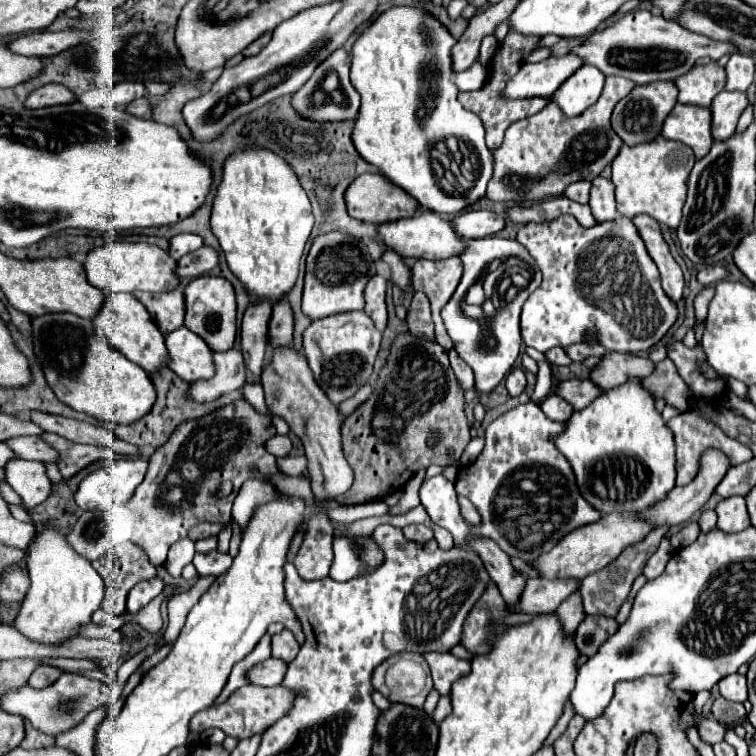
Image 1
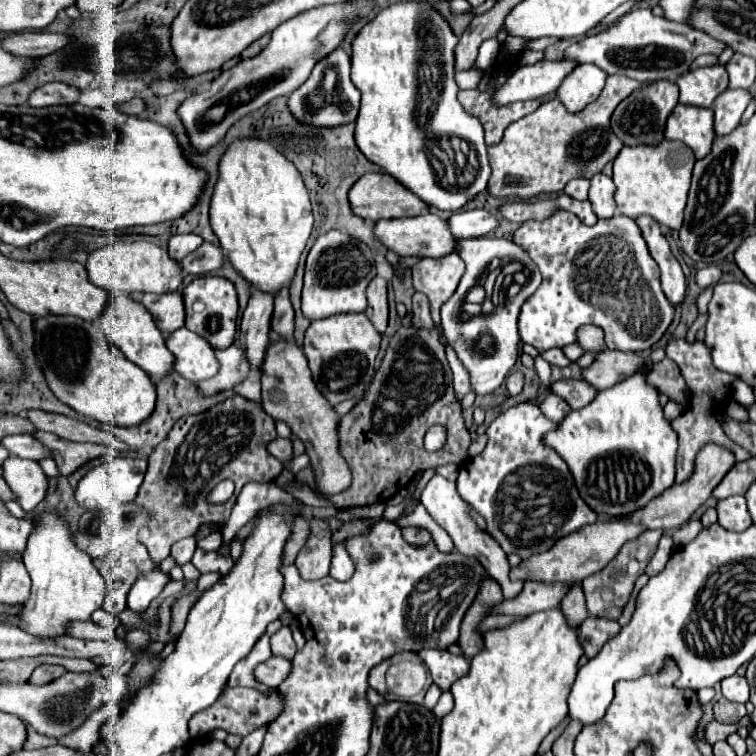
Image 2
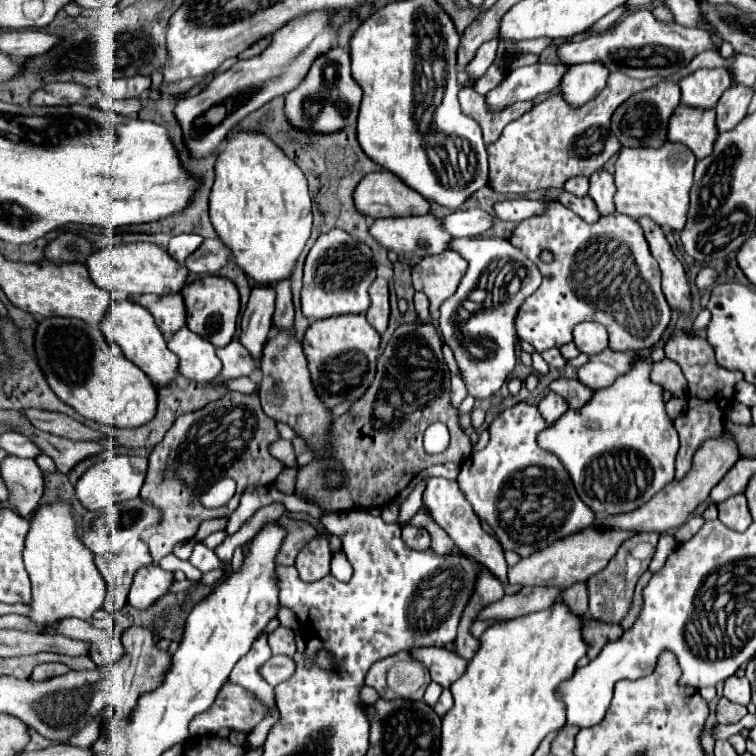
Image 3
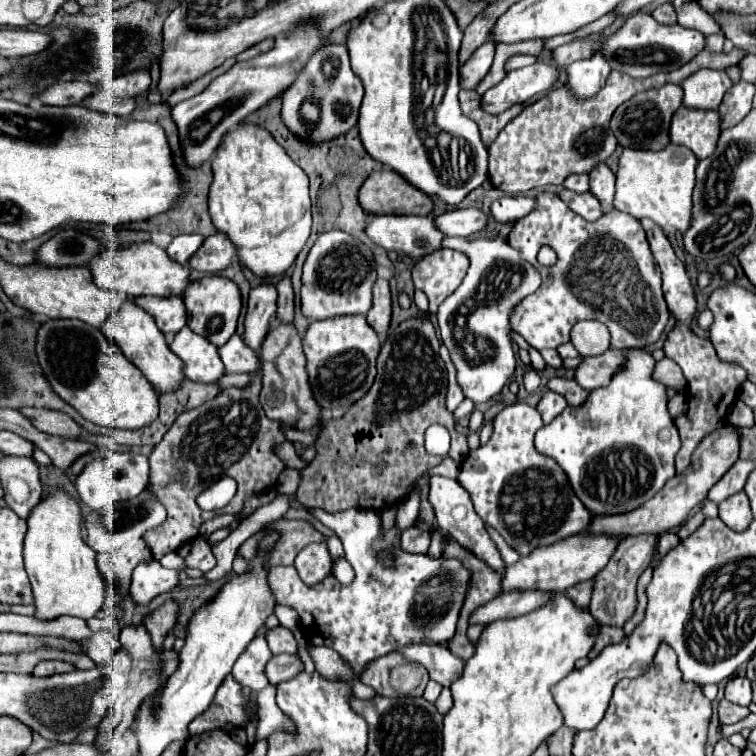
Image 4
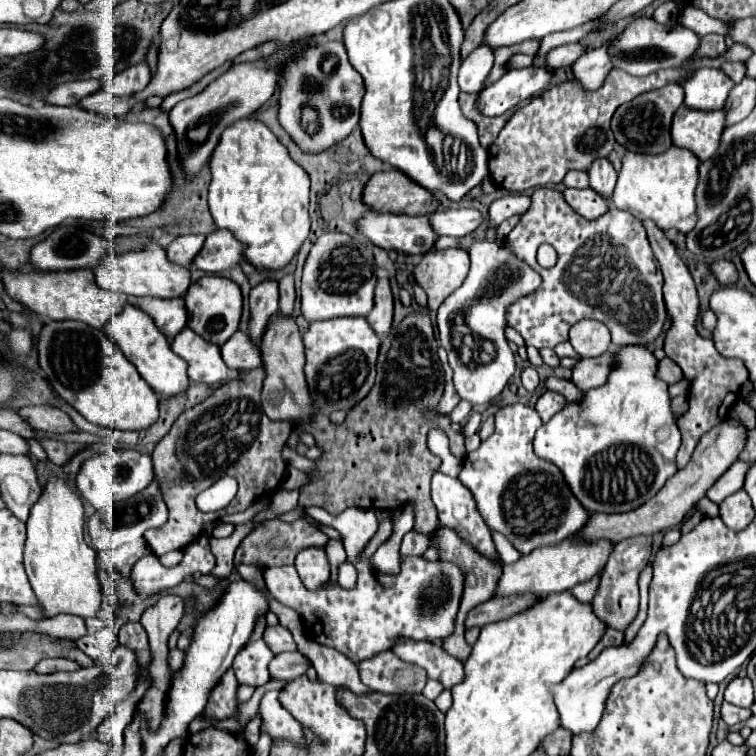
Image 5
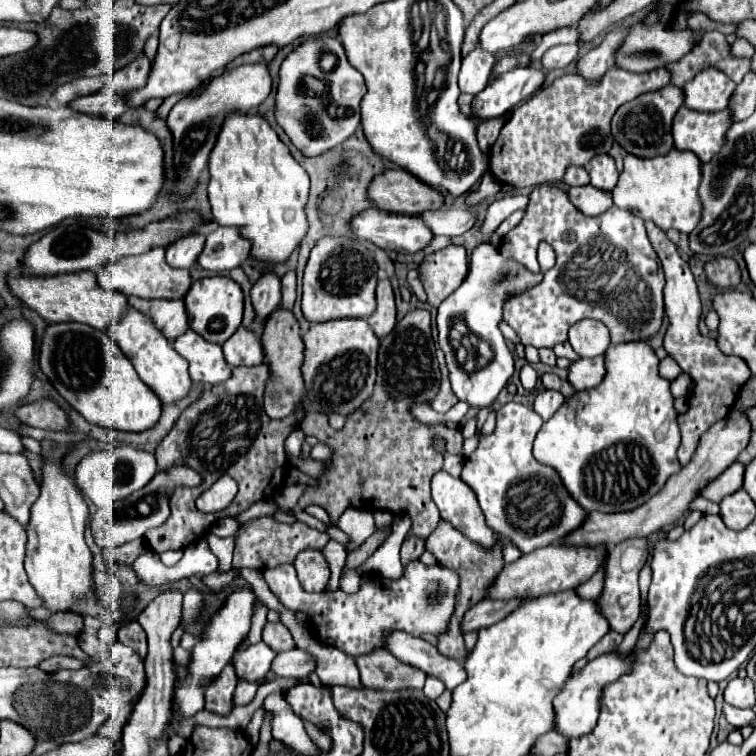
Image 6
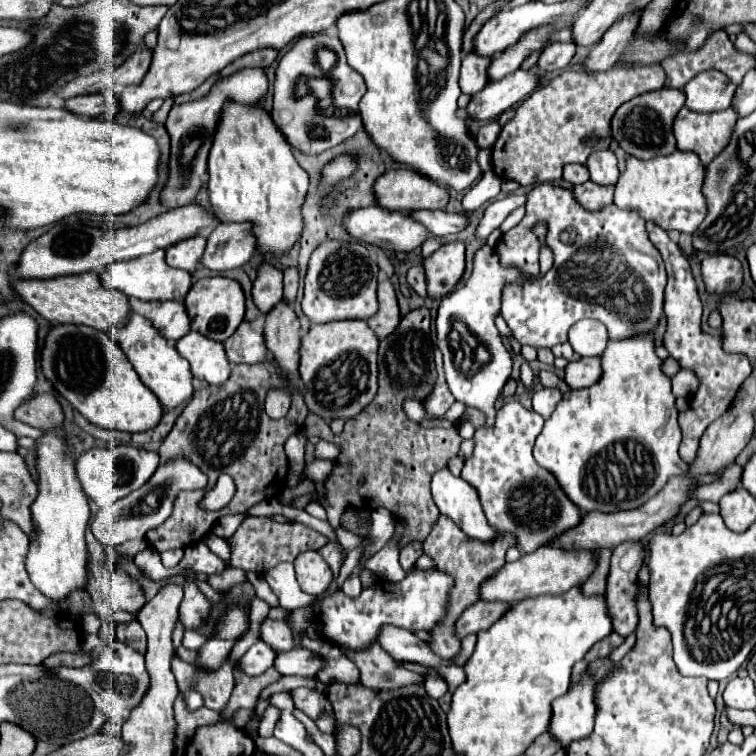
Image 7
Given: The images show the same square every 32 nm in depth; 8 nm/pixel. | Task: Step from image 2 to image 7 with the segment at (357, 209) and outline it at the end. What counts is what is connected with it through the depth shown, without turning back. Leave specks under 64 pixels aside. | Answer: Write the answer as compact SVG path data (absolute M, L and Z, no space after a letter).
M408 168L386 170L372 188L378 206L392 212L438 210L448 204L448 190Z

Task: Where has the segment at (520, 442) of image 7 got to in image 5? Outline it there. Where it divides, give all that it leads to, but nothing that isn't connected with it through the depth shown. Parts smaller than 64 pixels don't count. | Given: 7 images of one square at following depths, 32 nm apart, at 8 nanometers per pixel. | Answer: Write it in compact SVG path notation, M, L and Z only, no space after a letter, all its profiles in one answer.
M510 404L496 412L494 434L476 452L464 458L458 480L472 492L482 518L496 532L502 532L520 554L538 546L562 542L584 528L590 512L576 500L562 472L534 454L532 440L542 426L540 414L526 404Z

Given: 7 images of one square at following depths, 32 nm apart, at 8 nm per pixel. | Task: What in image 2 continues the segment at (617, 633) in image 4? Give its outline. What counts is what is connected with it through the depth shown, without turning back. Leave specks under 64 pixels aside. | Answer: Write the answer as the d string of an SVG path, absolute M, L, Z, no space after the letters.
M590 616L578 628L578 642L584 648L586 656L596 656L600 648L606 644L606 640L616 636L618 630L620 630L620 624L616 620Z

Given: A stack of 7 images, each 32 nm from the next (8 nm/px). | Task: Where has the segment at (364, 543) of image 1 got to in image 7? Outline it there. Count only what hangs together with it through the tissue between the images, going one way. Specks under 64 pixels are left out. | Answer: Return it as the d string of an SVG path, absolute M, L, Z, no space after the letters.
M358 576L346 578L344 584L342 584L342 592L348 594L348 596L358 596L360 594L360 588L362 588L362 584L360 584L360 578Z

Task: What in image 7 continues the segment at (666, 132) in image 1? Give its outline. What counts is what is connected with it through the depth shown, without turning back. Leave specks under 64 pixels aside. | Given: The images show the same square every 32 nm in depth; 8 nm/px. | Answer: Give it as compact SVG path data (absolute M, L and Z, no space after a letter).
M682 108L674 118L674 138L678 150L696 152L702 164L710 164L728 144L728 136L736 124L736 112L726 108L722 112L692 112Z

